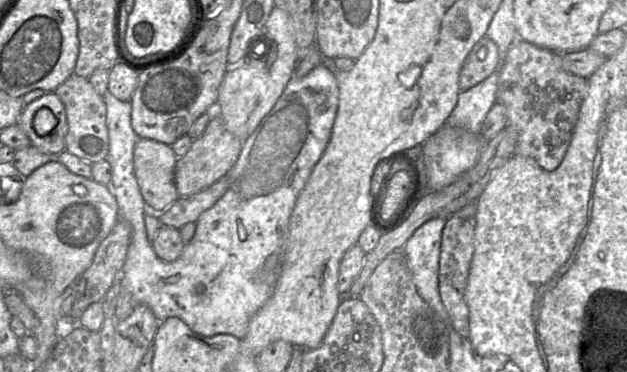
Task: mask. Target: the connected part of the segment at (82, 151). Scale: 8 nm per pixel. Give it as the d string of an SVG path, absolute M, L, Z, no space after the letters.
M74 73L54 92L62 101L66 112L68 130L65 135L65 150L90 164L105 160L109 150L109 139L103 96L95 91L88 78Z

